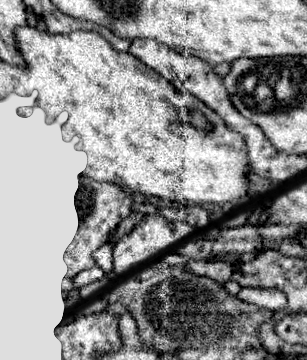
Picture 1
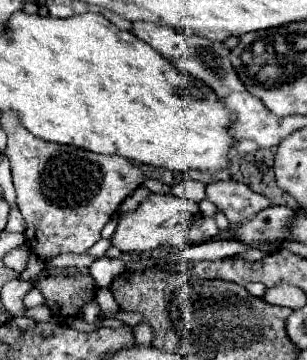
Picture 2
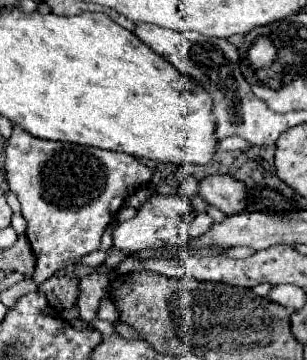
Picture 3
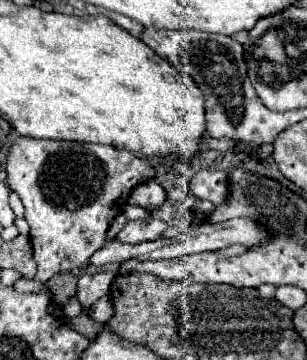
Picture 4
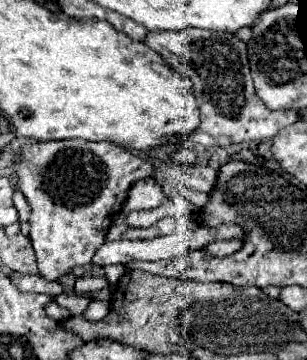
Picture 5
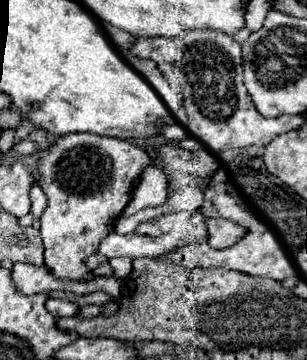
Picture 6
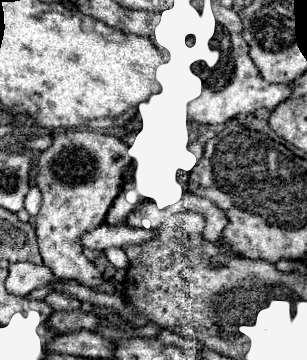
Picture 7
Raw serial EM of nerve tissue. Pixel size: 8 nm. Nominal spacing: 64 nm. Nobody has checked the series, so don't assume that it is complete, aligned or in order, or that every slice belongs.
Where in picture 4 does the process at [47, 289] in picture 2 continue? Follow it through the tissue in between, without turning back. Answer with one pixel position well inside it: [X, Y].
[63, 287]

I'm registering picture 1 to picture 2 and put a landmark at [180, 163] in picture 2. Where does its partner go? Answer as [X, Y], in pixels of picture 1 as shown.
[177, 186]

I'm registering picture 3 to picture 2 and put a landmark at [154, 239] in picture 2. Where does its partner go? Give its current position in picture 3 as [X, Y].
[154, 239]

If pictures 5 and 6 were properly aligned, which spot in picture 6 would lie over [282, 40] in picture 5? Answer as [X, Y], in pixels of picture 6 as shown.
[273, 48]

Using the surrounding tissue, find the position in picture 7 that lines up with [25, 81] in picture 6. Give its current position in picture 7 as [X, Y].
[6, 83]

